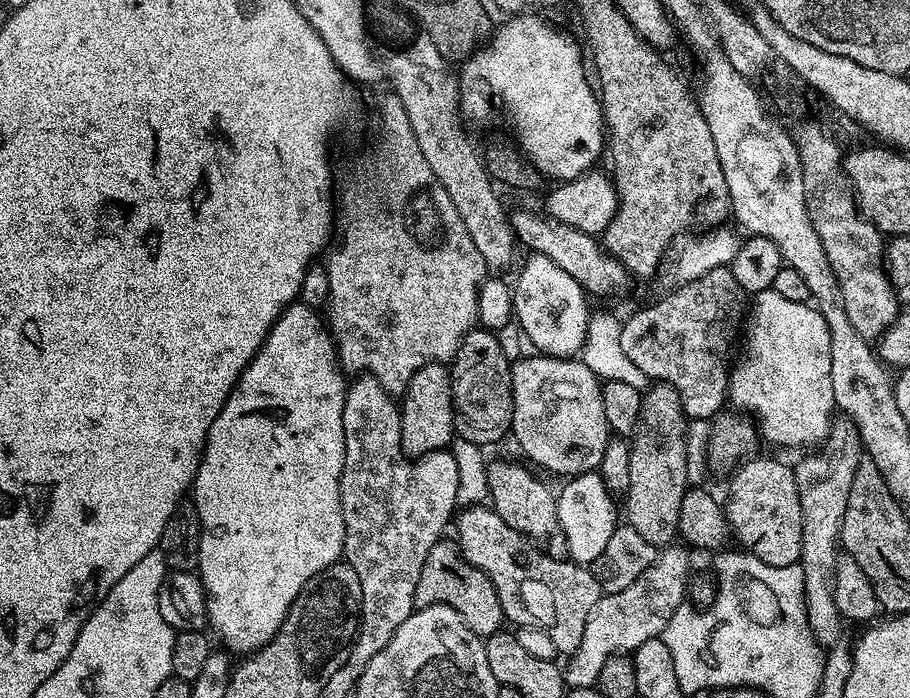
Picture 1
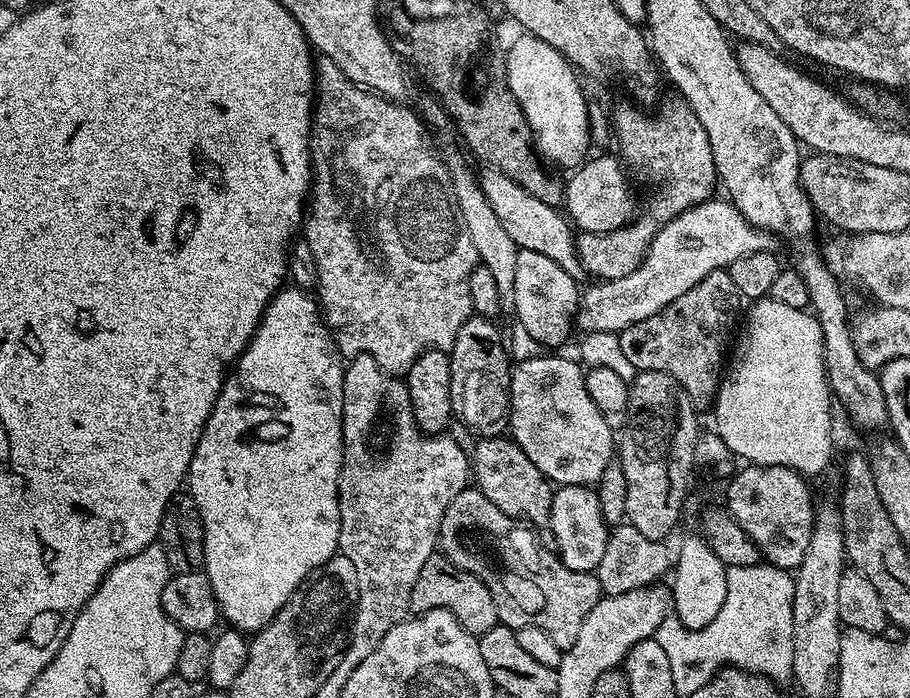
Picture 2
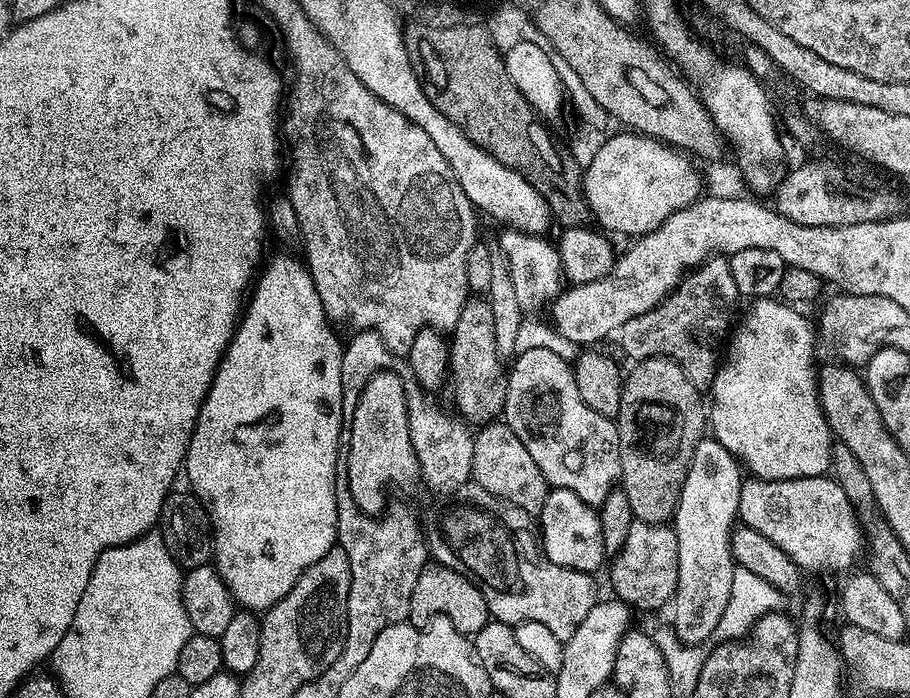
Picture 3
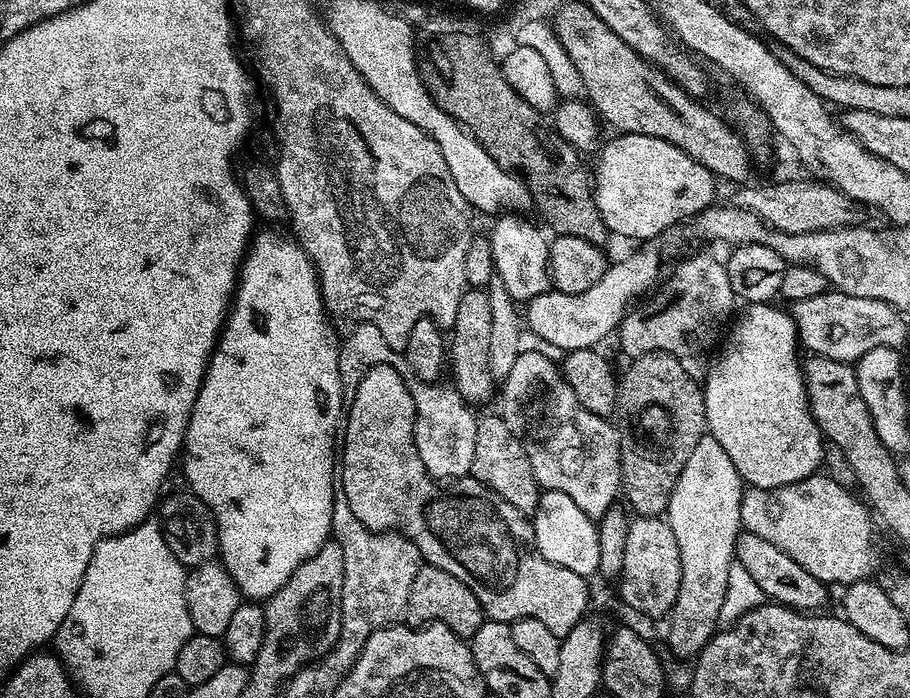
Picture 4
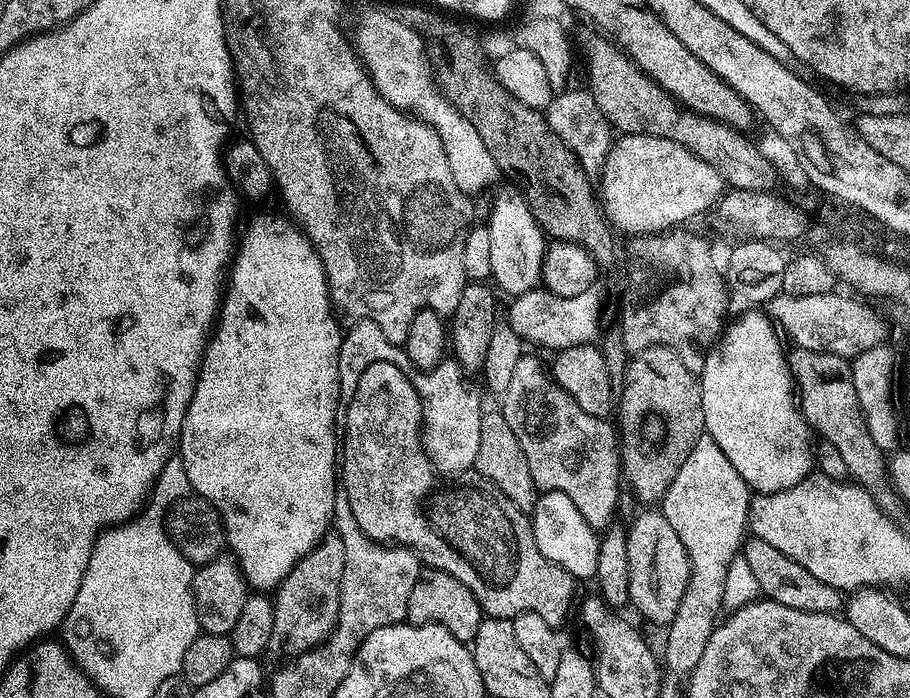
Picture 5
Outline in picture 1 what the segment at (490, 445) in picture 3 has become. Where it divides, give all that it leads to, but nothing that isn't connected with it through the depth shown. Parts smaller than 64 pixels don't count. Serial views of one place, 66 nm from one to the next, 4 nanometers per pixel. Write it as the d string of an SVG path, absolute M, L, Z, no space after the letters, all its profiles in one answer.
M496 460L489 466L488 488L492 491L490 507L496 511L498 518L502 518L502 522L506 522L506 526L527 536L541 552L553 556L555 560L563 560L568 556L568 547L566 534L562 534L562 526L556 513L557 493L551 492L535 476L537 473L531 467L528 468L523 468L512 460Z

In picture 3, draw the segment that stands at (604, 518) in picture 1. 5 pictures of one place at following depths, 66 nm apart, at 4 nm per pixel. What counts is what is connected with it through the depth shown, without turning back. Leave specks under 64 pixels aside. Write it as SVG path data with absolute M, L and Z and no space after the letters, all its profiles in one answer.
M552 488L538 514L538 520L540 520L538 532L542 537L542 547L544 554L550 558L550 562L579 572L596 574L600 563L606 560L606 553L602 542L600 517L593 505L587 504L582 498L578 498L578 494L570 490Z

